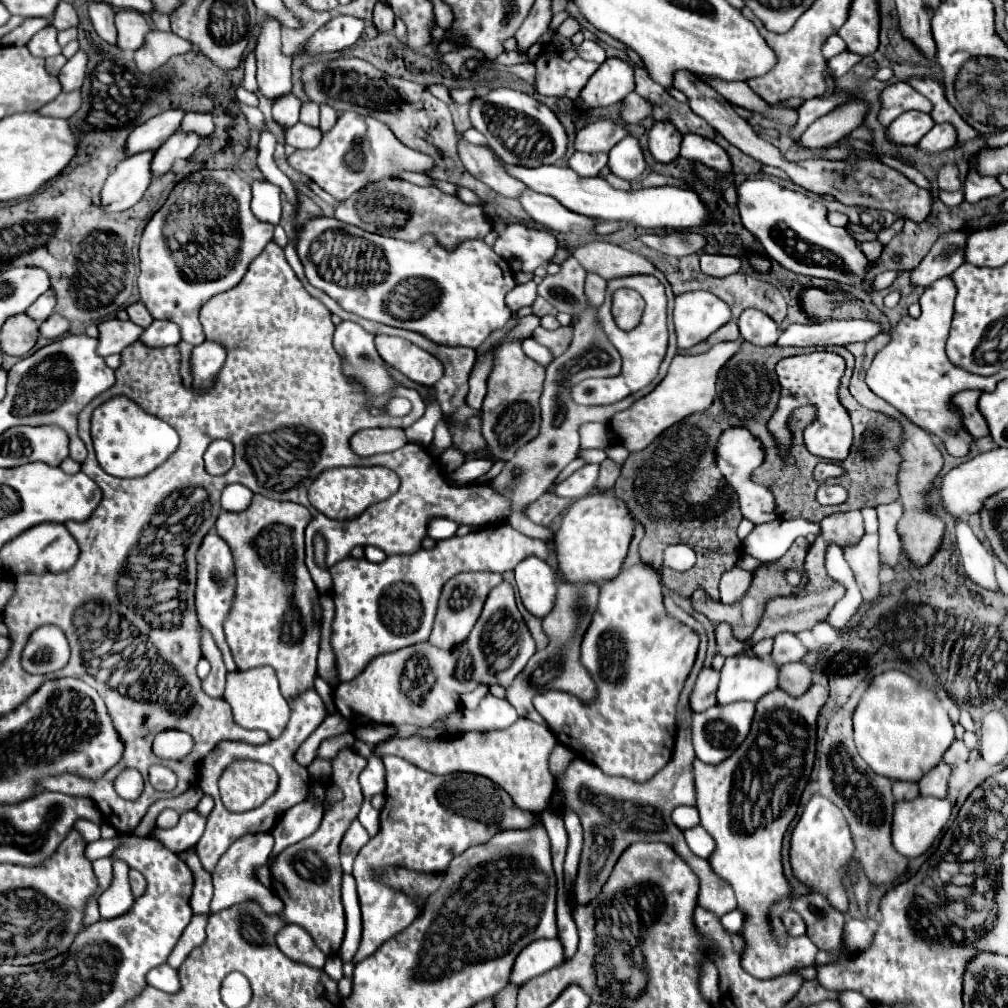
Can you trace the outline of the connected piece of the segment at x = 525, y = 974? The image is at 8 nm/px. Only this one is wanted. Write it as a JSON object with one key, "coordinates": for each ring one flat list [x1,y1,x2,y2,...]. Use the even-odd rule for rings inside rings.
{"coordinates":[[557,938,553,940,535,940,519,958,515,958,515,966,509,982,515,986,523,986,531,978,559,966,563,962,563,946]]}

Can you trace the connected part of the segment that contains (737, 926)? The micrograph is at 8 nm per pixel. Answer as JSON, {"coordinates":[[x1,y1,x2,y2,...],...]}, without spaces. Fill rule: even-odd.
{"coordinates":[[739,908,733,910,733,912,729,912,729,914,725,914,725,916,721,918,725,930,737,932,737,934,743,930,743,920,745,920,745,914,743,914,743,910,739,910]]}

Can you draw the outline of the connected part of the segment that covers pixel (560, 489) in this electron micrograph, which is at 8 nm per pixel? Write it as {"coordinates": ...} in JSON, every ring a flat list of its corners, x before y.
{"coordinates":[[589,464,577,472,573,472,569,478,565,478,561,484,555,486,555,494,561,498,579,500,589,494,589,490,595,486,599,476,599,464]]}

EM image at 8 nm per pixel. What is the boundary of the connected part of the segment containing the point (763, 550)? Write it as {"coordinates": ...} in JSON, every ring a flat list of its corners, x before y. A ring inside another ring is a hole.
{"coordinates":[[777,518,769,524,757,524,743,540,743,552,761,562,775,562,787,552,793,540,799,538,799,530,809,530,809,534,819,536,819,524,815,526,807,520]]}

